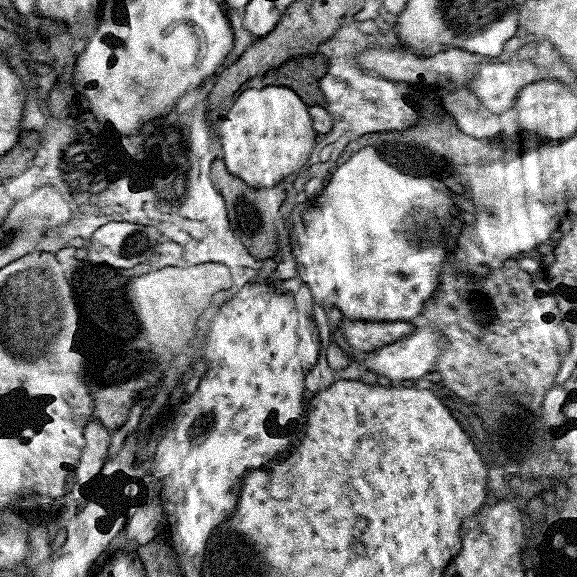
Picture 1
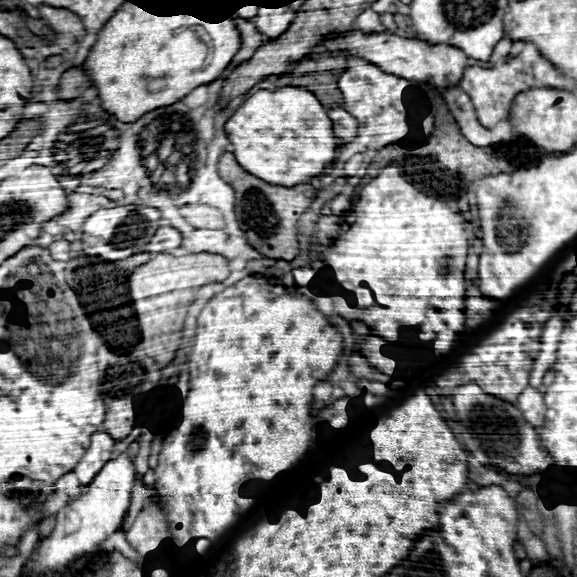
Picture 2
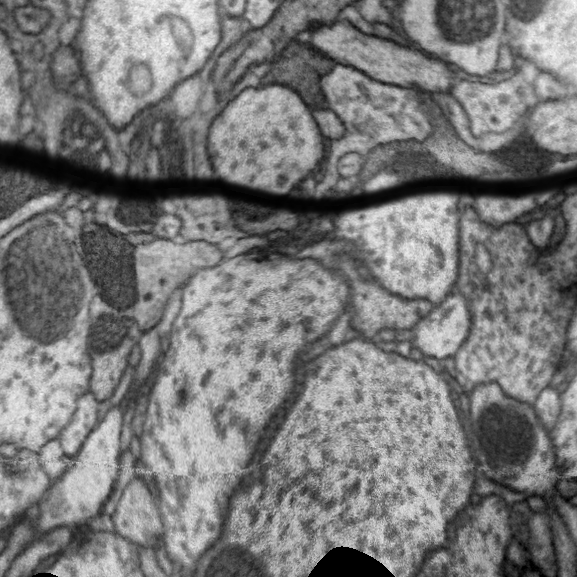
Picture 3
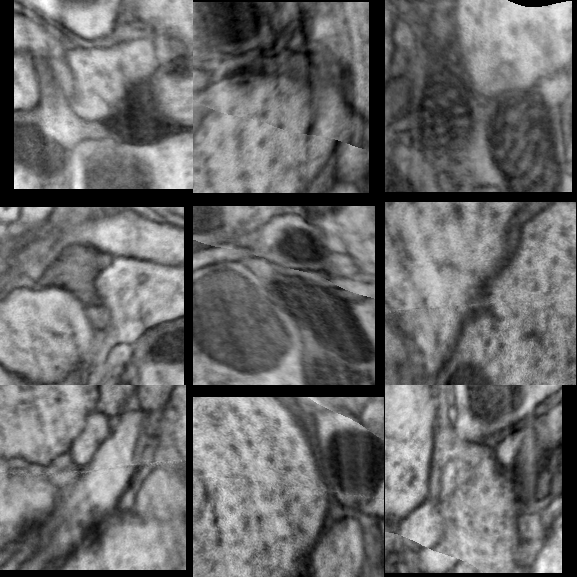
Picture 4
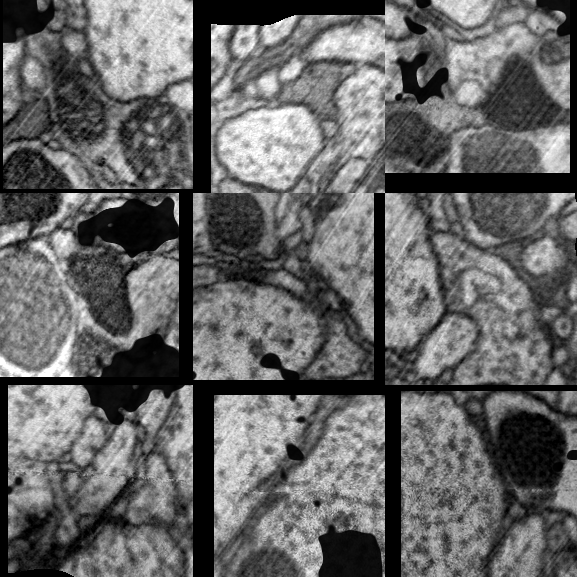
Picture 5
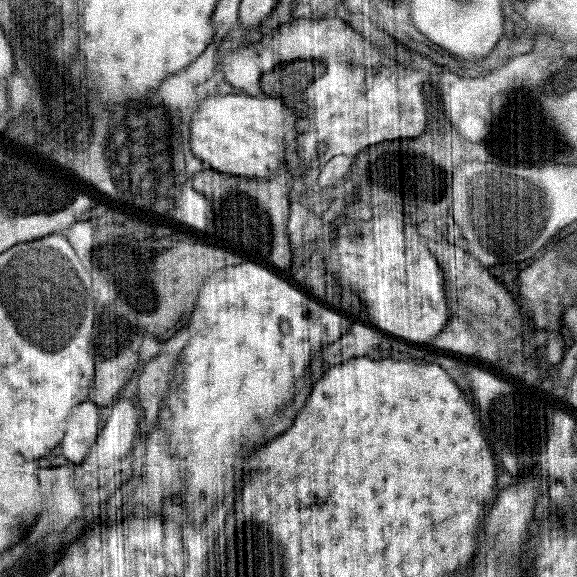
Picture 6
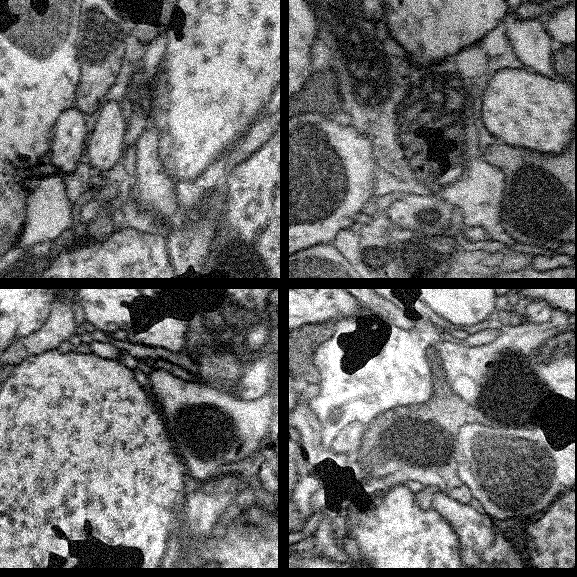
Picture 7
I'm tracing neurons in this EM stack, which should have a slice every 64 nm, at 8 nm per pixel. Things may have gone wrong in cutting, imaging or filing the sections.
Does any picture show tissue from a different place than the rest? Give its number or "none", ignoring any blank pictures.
none

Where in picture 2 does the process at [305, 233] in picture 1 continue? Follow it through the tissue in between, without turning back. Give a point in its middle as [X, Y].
[400, 268]

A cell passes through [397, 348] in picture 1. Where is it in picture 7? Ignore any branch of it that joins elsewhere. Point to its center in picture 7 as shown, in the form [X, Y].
[165, 327]

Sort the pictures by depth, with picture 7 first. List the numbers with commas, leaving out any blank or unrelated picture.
7, 6, 5, 4, 3, 2, 1

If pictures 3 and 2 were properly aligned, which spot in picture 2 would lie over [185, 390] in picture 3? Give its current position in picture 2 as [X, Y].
[202, 427]

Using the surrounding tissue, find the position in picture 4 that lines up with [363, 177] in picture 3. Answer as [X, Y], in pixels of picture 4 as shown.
[130, 363]

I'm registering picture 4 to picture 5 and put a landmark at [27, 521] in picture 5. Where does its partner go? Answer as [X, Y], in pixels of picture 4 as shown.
[27, 524]

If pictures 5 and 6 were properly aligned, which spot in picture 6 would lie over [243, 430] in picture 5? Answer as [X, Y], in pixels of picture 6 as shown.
[235, 397]

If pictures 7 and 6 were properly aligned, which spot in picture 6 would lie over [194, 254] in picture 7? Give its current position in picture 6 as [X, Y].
[208, 531]

